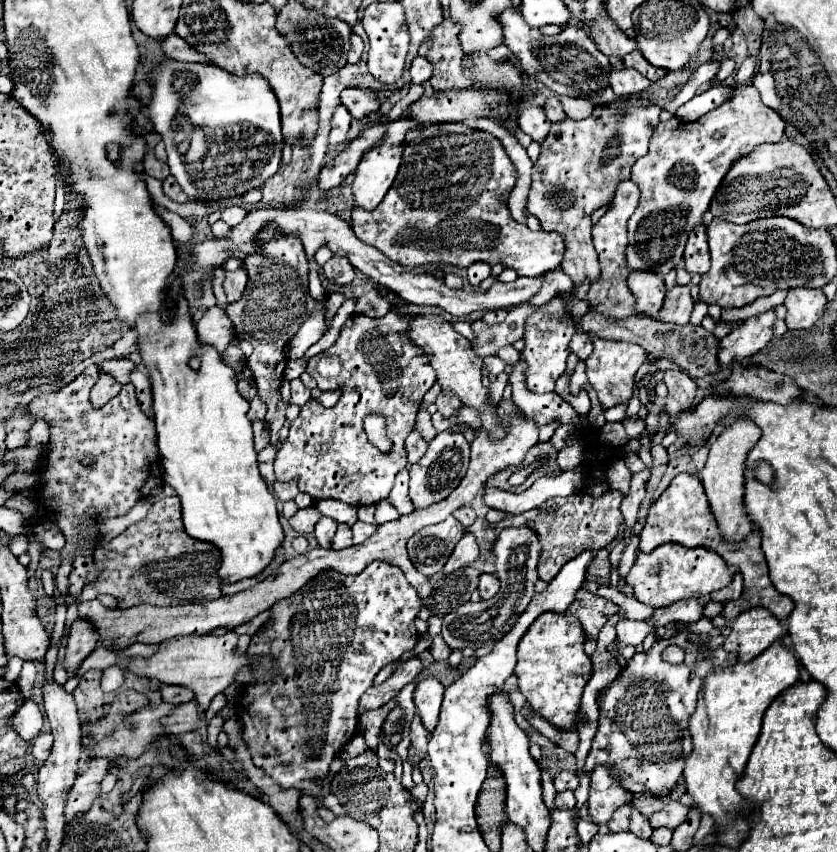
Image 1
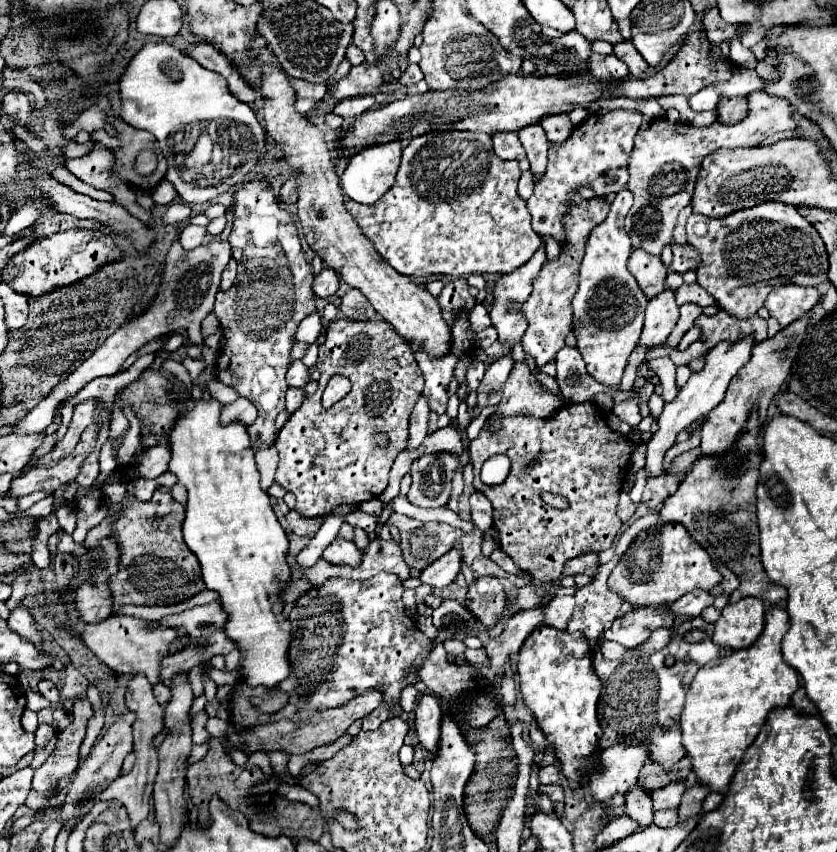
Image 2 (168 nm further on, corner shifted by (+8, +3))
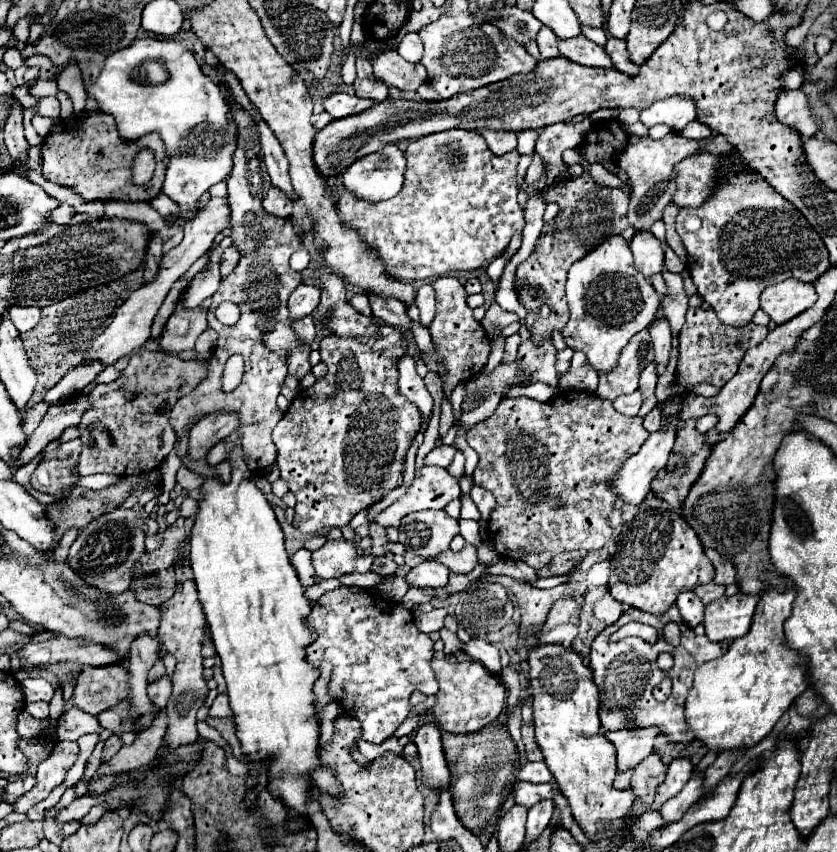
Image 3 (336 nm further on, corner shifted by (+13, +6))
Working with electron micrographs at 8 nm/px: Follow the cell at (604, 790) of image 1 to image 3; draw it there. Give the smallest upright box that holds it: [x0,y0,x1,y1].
[605,729,657,773]

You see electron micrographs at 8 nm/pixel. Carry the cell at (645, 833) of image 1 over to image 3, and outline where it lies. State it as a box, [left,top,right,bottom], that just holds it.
[631,753,667,805]

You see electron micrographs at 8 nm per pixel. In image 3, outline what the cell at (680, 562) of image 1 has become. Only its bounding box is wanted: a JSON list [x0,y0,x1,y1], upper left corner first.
[607,511,715,615]

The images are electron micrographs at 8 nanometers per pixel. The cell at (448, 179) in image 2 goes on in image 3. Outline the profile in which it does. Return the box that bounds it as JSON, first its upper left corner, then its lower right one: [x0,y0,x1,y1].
[337,129,525,281]

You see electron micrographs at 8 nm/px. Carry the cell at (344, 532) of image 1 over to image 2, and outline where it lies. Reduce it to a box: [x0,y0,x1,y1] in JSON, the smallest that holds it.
[322,538,362,566]

